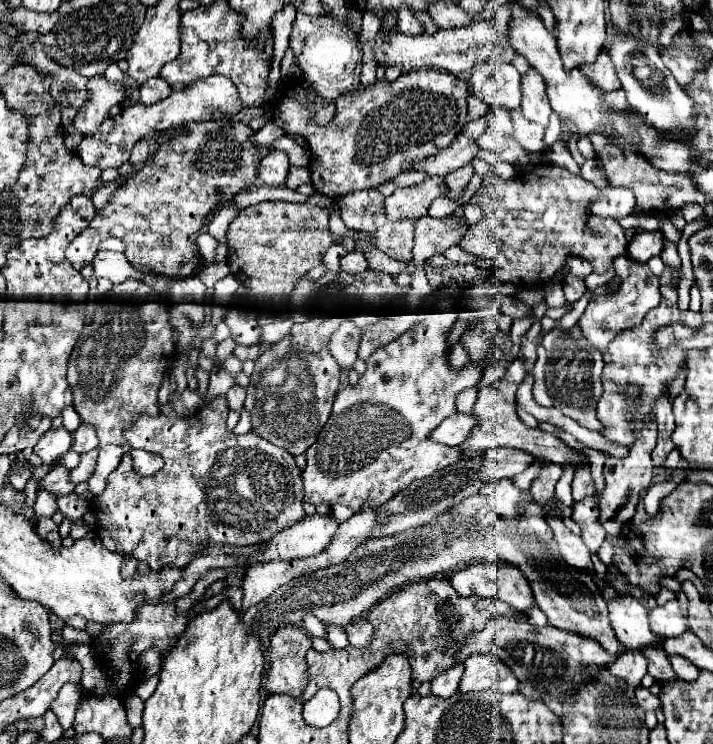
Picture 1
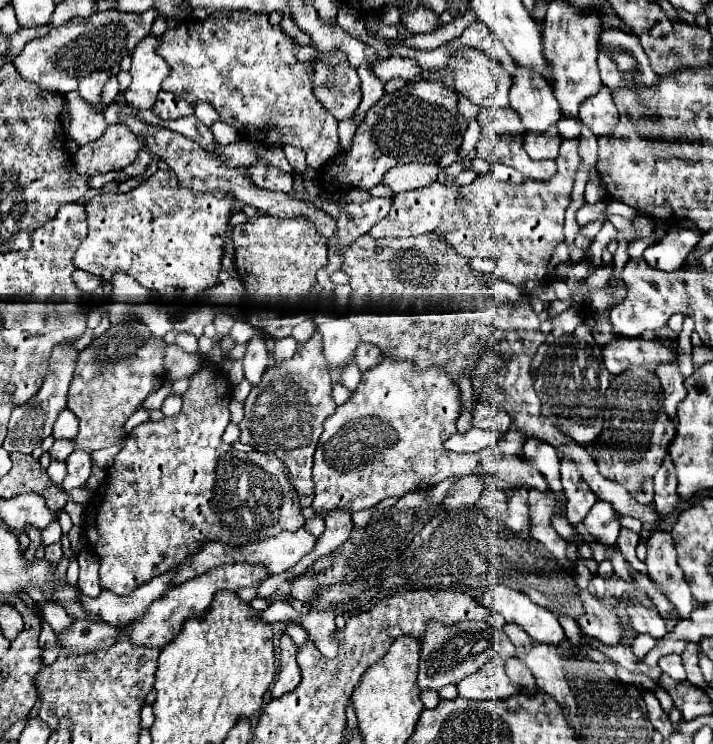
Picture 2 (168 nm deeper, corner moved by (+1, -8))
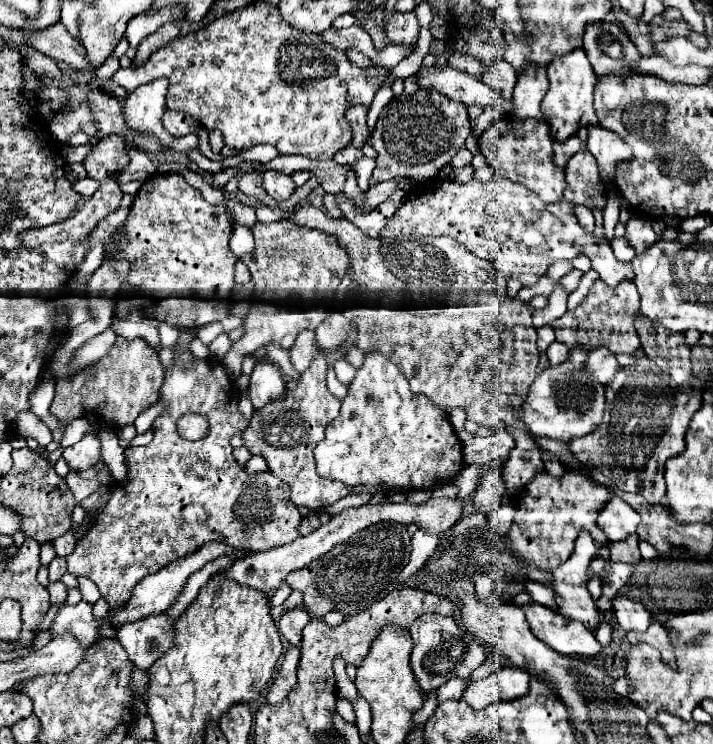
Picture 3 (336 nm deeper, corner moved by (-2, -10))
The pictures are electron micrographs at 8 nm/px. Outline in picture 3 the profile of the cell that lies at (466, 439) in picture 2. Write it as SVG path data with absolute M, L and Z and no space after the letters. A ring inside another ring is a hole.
M498 430L494 436L472 436L462 444L462 456L466 464L500 466L508 460L514 448L514 438L506 430Z

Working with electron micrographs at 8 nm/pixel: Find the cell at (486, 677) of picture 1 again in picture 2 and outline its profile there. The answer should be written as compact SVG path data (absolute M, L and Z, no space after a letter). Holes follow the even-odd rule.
M487 662L483 668L471 676L467 676L463 682L457 684L459 696L467 700L503 700L517 690L511 686L509 676L505 674L503 664Z

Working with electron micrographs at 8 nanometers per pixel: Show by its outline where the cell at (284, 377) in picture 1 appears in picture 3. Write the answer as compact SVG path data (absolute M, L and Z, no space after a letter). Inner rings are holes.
M320 350L308 370L300 374L296 388L286 388L286 396L282 396L282 400L264 404L260 410L256 410L242 434L244 446L250 450L250 454L262 456L268 462L268 468L290 486L290 500L308 510L320 510L322 506L334 504L352 492L374 492L372 488L362 486L348 488L342 482L334 486L332 480L324 480L316 474L314 448L324 438L326 424L330 424L340 412L340 400L326 388L326 370L326 356Z

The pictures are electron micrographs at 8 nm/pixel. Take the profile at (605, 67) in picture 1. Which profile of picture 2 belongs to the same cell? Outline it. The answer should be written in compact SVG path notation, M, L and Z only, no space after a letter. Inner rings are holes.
M603 86L601 92L595 94L595 98L589 98L587 102L583 102L583 106L579 110L579 120L585 126L589 126L591 134L595 138L613 136L613 130L619 122L619 114L613 104L611 90L607 86Z

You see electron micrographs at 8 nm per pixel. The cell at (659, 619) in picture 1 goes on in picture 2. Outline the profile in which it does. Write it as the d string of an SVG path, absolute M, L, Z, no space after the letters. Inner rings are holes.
M643 604L627 606L629 626L639 634L651 634L655 638L663 638L667 634L665 620L659 616L655 608L647 608Z

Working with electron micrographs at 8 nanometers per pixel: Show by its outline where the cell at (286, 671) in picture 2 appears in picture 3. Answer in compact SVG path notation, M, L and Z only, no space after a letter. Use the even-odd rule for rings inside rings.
M290 646L286 650L286 654L284 654L284 660L282 660L280 668L278 668L278 676L276 676L274 684L270 686L270 690L266 694L268 704L280 704L290 694L290 690L296 684L298 660L300 660L300 648L298 646Z

